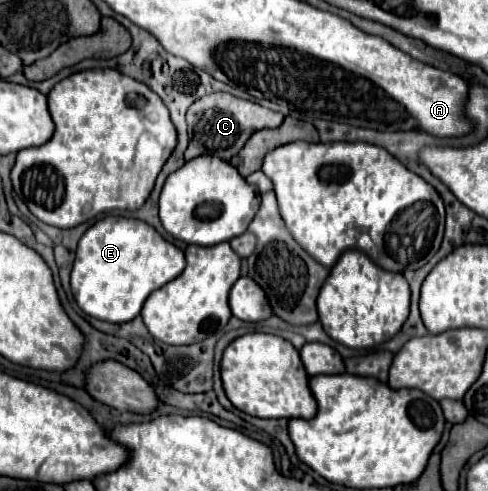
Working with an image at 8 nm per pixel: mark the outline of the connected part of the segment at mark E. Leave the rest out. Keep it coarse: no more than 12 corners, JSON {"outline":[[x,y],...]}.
{"outline":[[137,218],[79,240],[73,296],[93,318],[133,320],[185,254]]}

